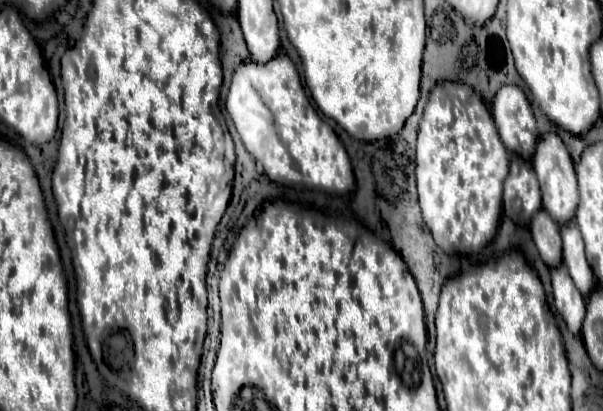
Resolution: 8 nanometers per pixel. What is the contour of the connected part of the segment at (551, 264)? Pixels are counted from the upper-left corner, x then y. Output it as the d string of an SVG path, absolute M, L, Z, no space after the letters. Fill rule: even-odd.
M546 210L538 212L538 218L532 222L532 238L534 244L548 268L556 268L562 262L562 242L560 242L560 226L550 222Z

